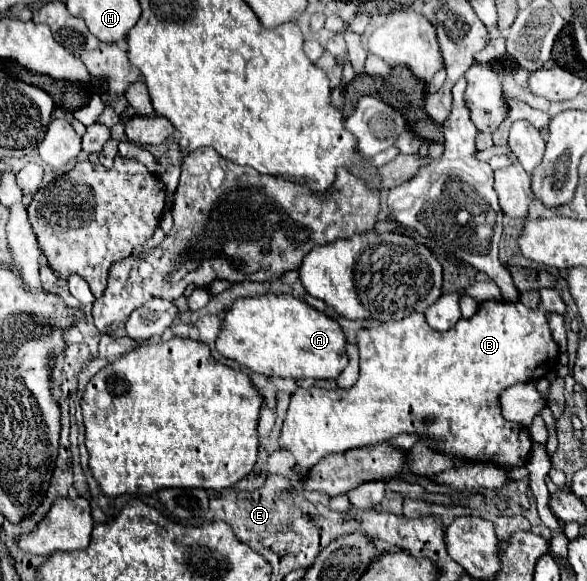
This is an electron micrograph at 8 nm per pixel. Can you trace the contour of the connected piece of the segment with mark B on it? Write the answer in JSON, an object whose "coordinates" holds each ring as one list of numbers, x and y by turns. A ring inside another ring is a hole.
{"coordinates":[[547,288,547,290,541,290,541,306,537,310,527,310,521,302,517,304,509,304,509,302,499,302,499,300,491,300,491,302,483,302,477,310,477,314,469,320,461,318,453,328,445,330,445,332,437,332,433,330,427,322,425,322,425,316,423,314,411,314,399,322,385,322,385,324,379,324,375,328,363,328,357,332,357,348,359,348,359,356,361,356,361,362,359,362,359,380,355,382,355,386,351,388,335,388,335,390,323,390,323,388,303,388,299,386,295,392,293,392,293,398,291,398,291,404,287,408,287,414,285,414,285,422,283,422,283,428,281,428,281,436,279,436,279,446,281,450,287,450,295,456,295,474,297,478,293,480,293,484,301,482,301,478,305,478,305,474,309,474,309,466,315,466,321,458,325,458,325,454,339,454,339,452,345,452,345,450,353,450,357,446,369,446,369,444,379,444,379,442,389,442,391,438,399,436,399,434,405,434,405,432,415,432,415,434,427,434,427,436,433,436,437,440,441,440,441,450,447,452,447,454,453,454,453,456,459,456,459,458,465,458,465,460,477,460,477,462,495,462,499,466,521,466,527,456,529,456,529,450,531,450,531,436,527,432,525,426,511,426,511,422,507,422,501,414,499,414,499,394,501,390,513,386,513,384,519,384,519,382,529,382,529,374,533,376,533,380,537,378,543,378,547,372,549,372,549,362,551,362,551,368,557,364,557,358,559,358,559,348,555,344,555,340,551,338,551,330,547,326,547,314,549,312,557,312,557,314,563,314,565,312,565,304,561,302,559,294,553,290,553,288]]}

